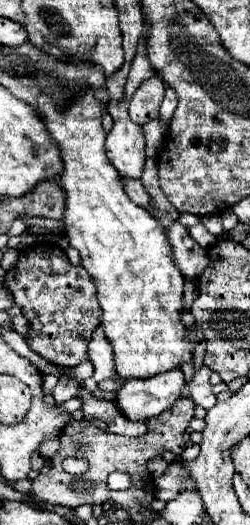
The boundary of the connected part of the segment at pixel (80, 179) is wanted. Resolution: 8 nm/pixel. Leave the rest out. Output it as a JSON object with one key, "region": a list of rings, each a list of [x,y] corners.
{"region":[[[87,90],[83,96],[75,98],[67,110],[57,110],[53,100],[47,94],[39,96],[39,112],[43,114],[43,122],[49,134],[61,148],[61,156],[65,162],[65,172],[59,178],[59,184],[67,192],[67,210],[63,222],[67,224],[67,238],[73,248],[81,254],[81,266],[89,272],[97,286],[97,298],[101,306],[101,328],[113,348],[115,372],[129,378],[151,378],[161,372],[169,372],[173,368],[181,368],[181,364],[191,362],[195,344],[185,340],[187,328],[181,322],[181,314],[185,312],[183,302],[183,276],[173,264],[169,240],[159,220],[155,220],[149,212],[135,206],[123,190],[123,184],[117,178],[117,170],[105,156],[105,130],[101,126],[103,108],[101,102]]]}

